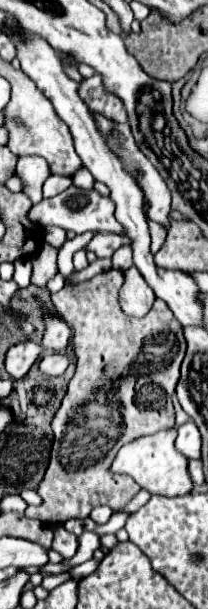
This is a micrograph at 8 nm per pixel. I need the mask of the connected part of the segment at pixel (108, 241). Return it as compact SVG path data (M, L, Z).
M100 233L84 249L94 251L98 257L112 257L112 253L124 243L130 243L124 235L120 237L120 235L112 235L112 233Z

